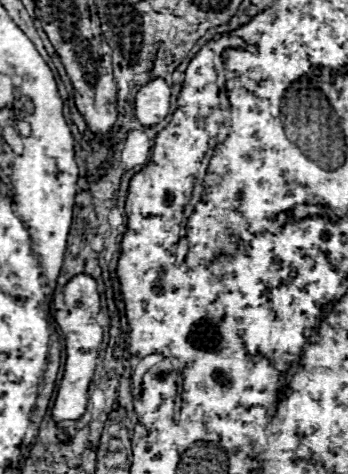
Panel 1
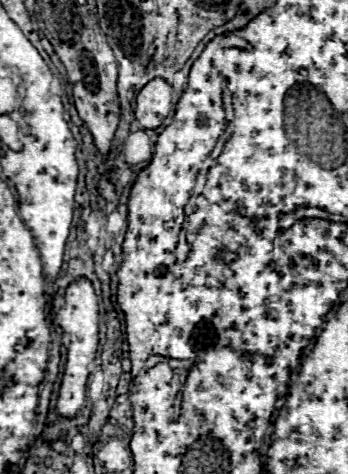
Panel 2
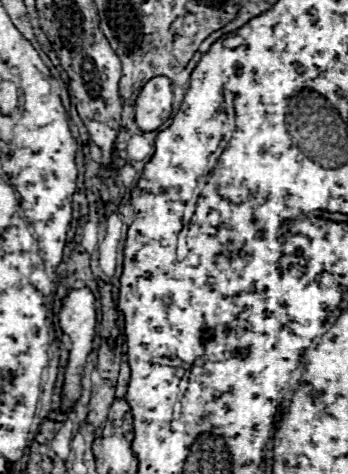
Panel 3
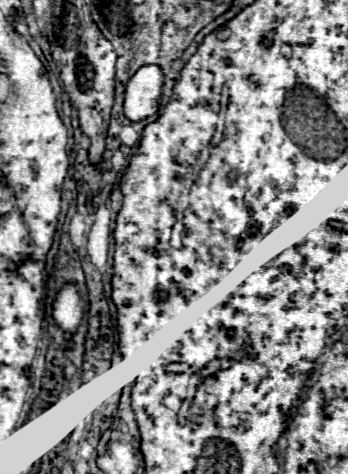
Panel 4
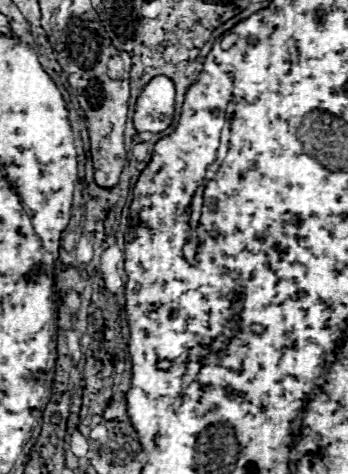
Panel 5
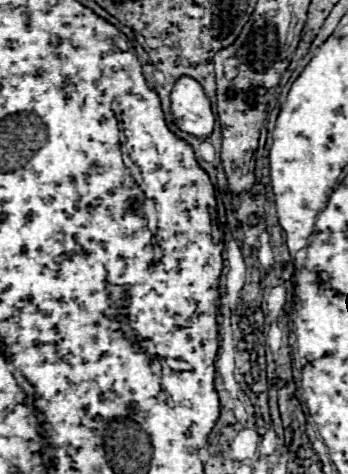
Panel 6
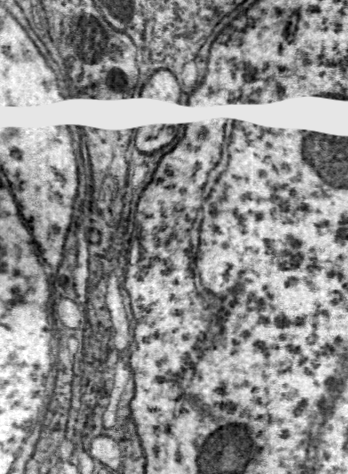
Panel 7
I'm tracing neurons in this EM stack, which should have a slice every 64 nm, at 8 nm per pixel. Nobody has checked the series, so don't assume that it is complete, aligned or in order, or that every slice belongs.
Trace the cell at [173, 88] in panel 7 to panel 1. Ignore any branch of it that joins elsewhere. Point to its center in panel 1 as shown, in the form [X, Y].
[152, 104]

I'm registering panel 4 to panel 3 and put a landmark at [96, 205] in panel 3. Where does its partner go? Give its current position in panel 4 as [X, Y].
[85, 193]

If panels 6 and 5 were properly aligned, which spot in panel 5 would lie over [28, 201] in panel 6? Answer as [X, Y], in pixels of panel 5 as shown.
[319, 201]

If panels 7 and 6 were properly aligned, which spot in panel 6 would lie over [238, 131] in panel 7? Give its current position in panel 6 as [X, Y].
[109, 124]

